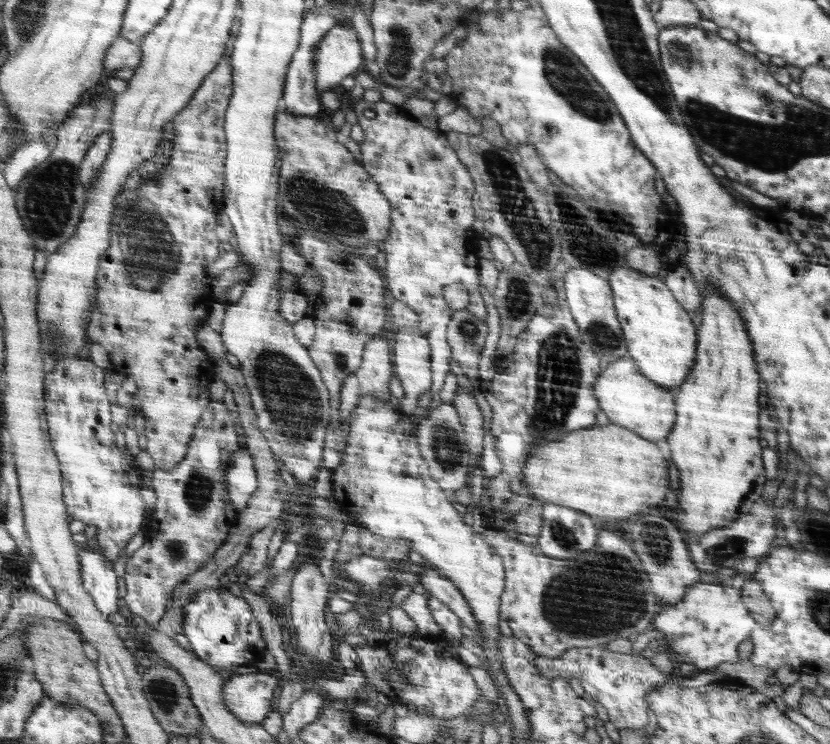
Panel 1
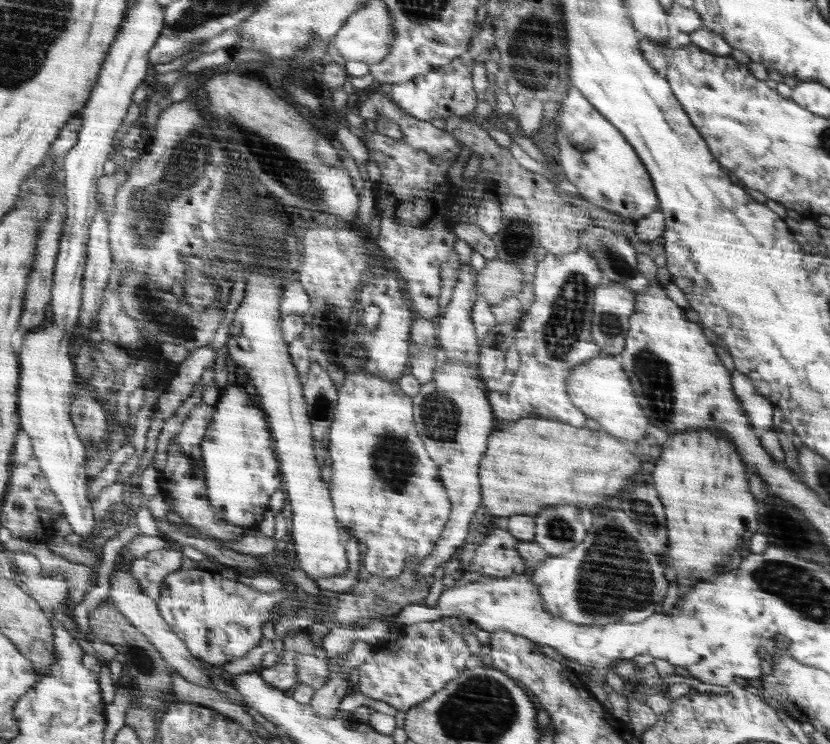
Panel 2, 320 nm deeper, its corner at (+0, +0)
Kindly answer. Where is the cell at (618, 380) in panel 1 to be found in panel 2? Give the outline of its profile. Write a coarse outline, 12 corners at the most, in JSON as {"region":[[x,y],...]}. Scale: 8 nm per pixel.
{"region":[[619,355],[568,378],[576,408],[608,434],[644,438],[650,424]]}

